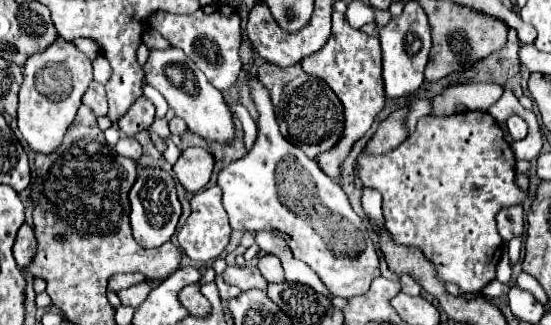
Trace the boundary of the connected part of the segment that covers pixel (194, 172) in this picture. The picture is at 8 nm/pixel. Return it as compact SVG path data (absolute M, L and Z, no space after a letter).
M188 148L174 164L174 174L188 192L198 192L210 182L212 168L214 156L206 148Z

